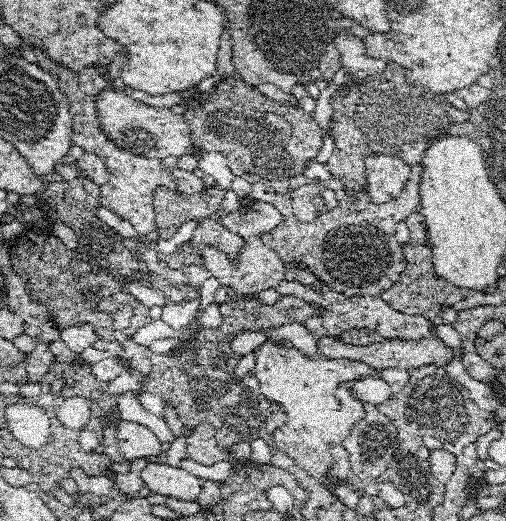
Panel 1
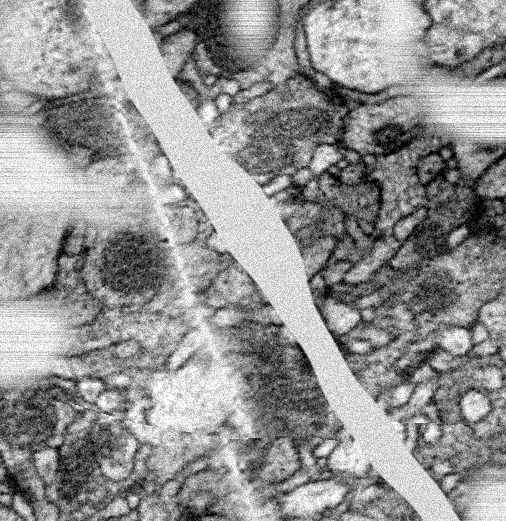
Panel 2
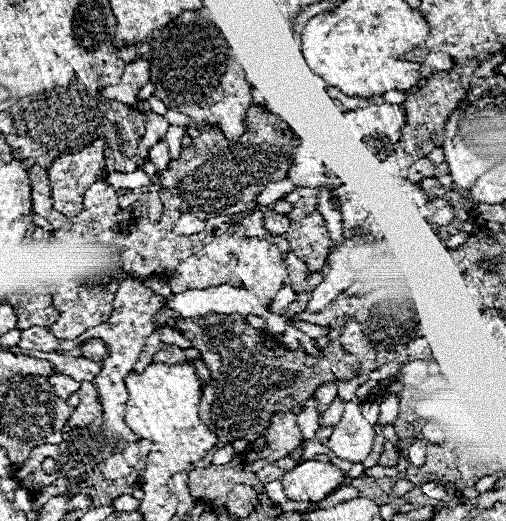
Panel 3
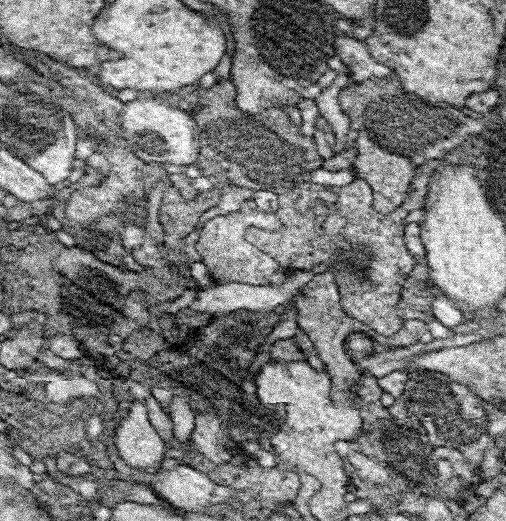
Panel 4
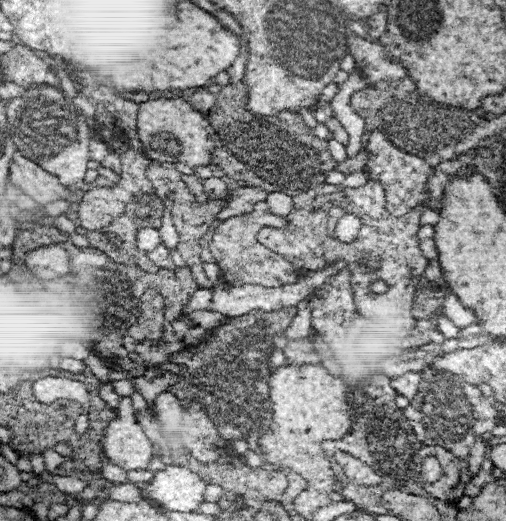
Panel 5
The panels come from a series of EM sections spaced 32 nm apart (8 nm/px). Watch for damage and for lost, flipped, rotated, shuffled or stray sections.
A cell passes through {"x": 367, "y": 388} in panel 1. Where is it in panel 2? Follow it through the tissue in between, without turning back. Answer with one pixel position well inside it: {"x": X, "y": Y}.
{"x": 108, "y": 402}

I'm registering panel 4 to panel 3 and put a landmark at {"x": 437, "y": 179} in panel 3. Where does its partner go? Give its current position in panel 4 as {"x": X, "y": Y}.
{"x": 81, "y": 175}

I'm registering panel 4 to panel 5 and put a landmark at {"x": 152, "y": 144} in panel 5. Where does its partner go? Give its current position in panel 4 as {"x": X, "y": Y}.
{"x": 139, "y": 143}

